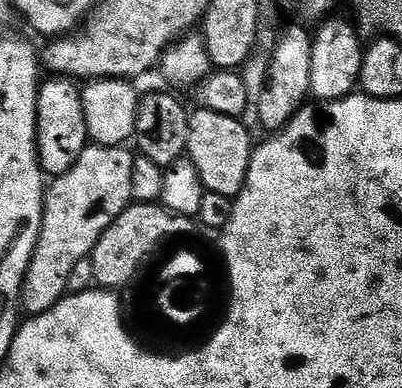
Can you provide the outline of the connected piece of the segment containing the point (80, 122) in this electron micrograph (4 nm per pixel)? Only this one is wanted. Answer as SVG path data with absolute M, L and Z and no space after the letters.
M72 79L48 80L40 86L40 98L36 108L36 150L41 169L49 178L55 179L70 171L74 163L78 163L82 151L90 142L80 98L81 86Z

